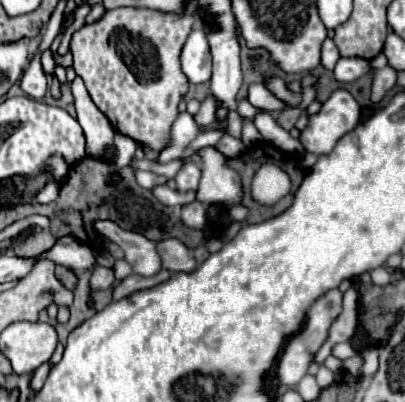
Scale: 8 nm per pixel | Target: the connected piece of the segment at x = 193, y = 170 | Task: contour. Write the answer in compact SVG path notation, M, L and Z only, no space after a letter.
M186 161L182 165L182 169L178 171L178 175L174 177L176 181L176 189L180 193L186 193L190 189L198 189L198 183L200 183L200 169L194 161Z

